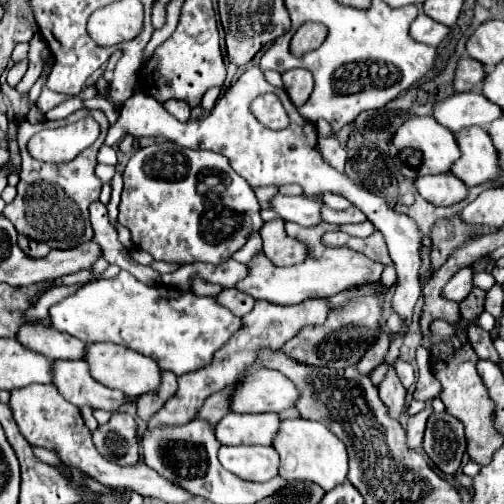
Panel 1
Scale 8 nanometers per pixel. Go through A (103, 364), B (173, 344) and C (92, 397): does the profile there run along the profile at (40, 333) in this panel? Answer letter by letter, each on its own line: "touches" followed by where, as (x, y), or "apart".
A: touches (86, 352)
B: touches (69, 334)
C: touches (69, 359)

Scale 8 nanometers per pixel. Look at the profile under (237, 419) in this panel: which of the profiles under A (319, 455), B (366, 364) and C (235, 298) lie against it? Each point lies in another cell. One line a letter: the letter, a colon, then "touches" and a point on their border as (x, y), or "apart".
A: touches (277, 432)
B: apart
C: apart

